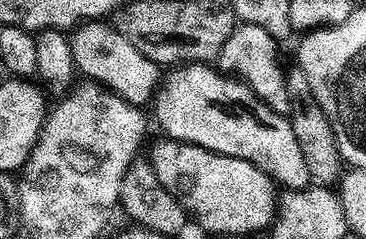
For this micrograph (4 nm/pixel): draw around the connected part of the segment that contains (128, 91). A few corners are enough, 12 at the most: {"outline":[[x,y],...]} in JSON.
{"outline":[[105,20],[72,31],[88,79],[145,104],[159,86],[145,58]]}

